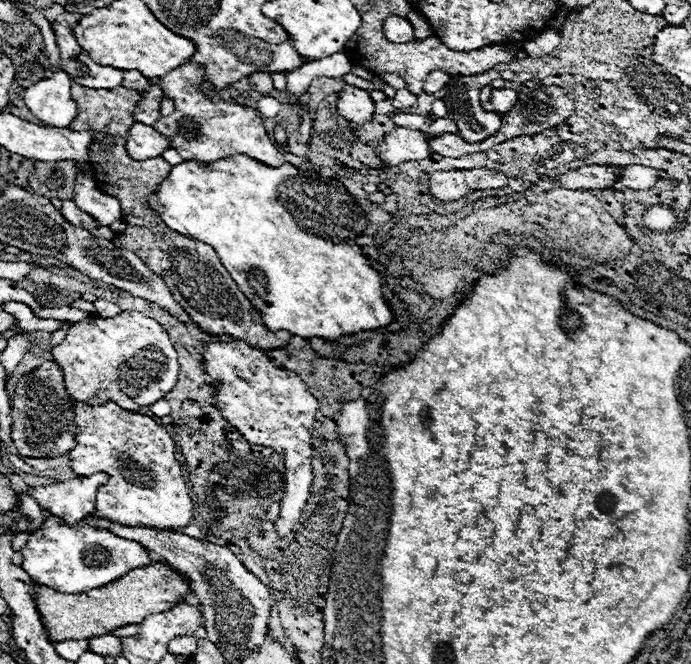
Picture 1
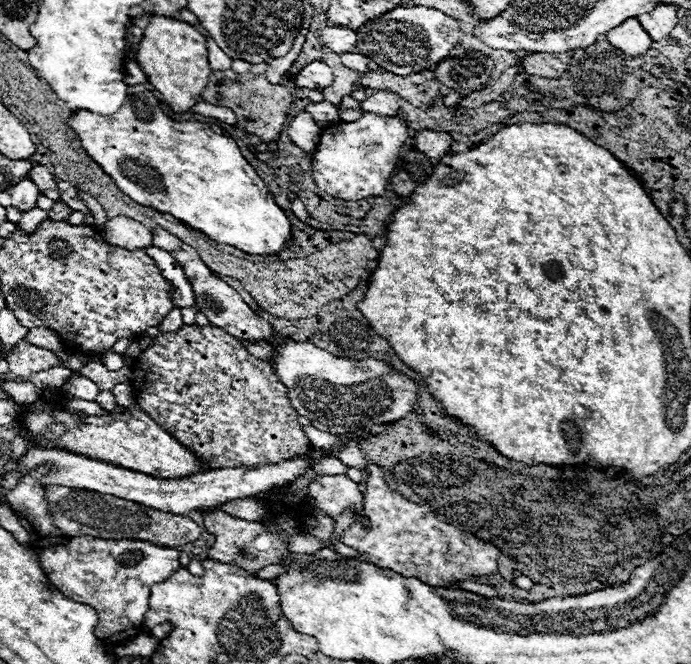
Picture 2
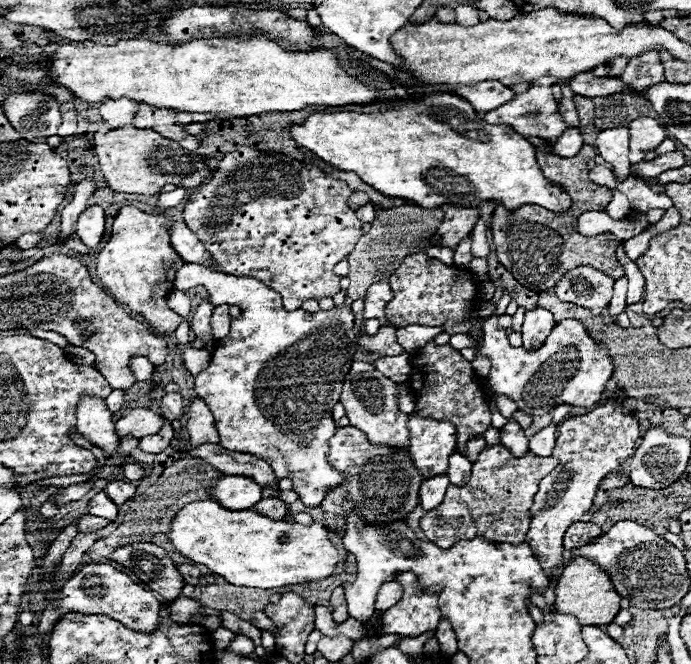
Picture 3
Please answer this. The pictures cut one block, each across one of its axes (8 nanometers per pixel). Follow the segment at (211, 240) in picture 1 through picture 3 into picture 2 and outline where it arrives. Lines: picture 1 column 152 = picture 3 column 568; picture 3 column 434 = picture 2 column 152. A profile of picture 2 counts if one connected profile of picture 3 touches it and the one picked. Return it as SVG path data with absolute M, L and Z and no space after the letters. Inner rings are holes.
M128 86L128 98L116 114L100 116L80 110L72 116L70 126L76 130L86 154L138 204L172 214L218 244L230 244L246 254L278 254L292 242L292 224L286 212L274 202L270 190L242 156L236 142L216 124L176 122L168 118L160 108L158 98L144 86Z

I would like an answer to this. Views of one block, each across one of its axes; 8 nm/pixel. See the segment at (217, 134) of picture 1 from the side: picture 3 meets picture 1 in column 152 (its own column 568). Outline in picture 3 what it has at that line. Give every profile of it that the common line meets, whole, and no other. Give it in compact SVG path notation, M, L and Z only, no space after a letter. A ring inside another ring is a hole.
M538 78L536 82L532 82L534 86L530 86L526 92L522 94L516 94L510 102L502 104L500 108L496 110L490 110L484 114L484 120L488 124L508 124L512 126L518 134L522 136L536 136L536 138L542 138L550 144L554 144L566 128L570 128L570 124L564 122L564 118L558 114L558 106L556 106L556 100L552 96L552 86L554 84L562 84L564 80L560 78Z

